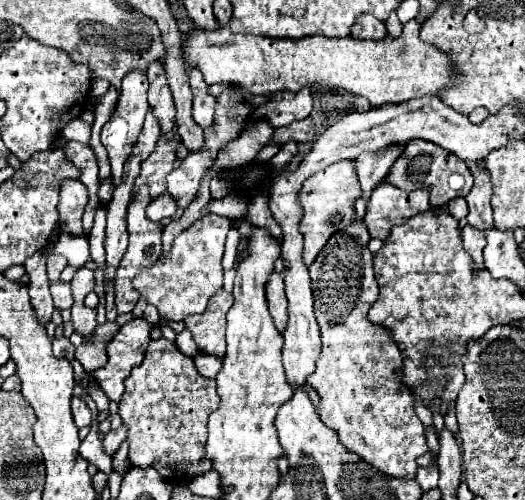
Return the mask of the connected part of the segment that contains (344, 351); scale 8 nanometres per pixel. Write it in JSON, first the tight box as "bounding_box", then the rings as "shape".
{"bounding_box":[307,248,427,480],"shape":[[[359,248],[359,276],[355,276],[355,280],[339,280],[331,300],[327,300],[327,284],[319,284],[319,288],[315,288],[315,316],[321,326],[323,346],[317,370],[307,378],[307,384],[311,384],[321,398],[321,420],[339,434],[339,440],[349,448],[349,452],[367,460],[367,464],[387,476],[411,480],[419,468],[417,458],[427,452],[427,442],[423,436],[423,422],[413,410],[411,392],[403,392],[403,388],[399,388],[399,348],[391,344],[391,336],[387,336],[383,328],[375,328],[375,324],[367,320],[367,312],[377,300],[377,294],[379,288],[369,248]]]}

